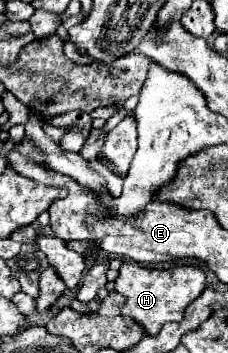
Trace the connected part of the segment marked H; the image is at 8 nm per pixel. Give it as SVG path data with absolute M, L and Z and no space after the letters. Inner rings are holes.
M124 261L120 275L116 279L116 293L124 295L126 303L122 307L124 317L132 317L142 325L146 335L160 333L162 325L168 321L182 321L186 307L204 291L206 275L196 267L172 267L172 269L154 269L140 263Z

